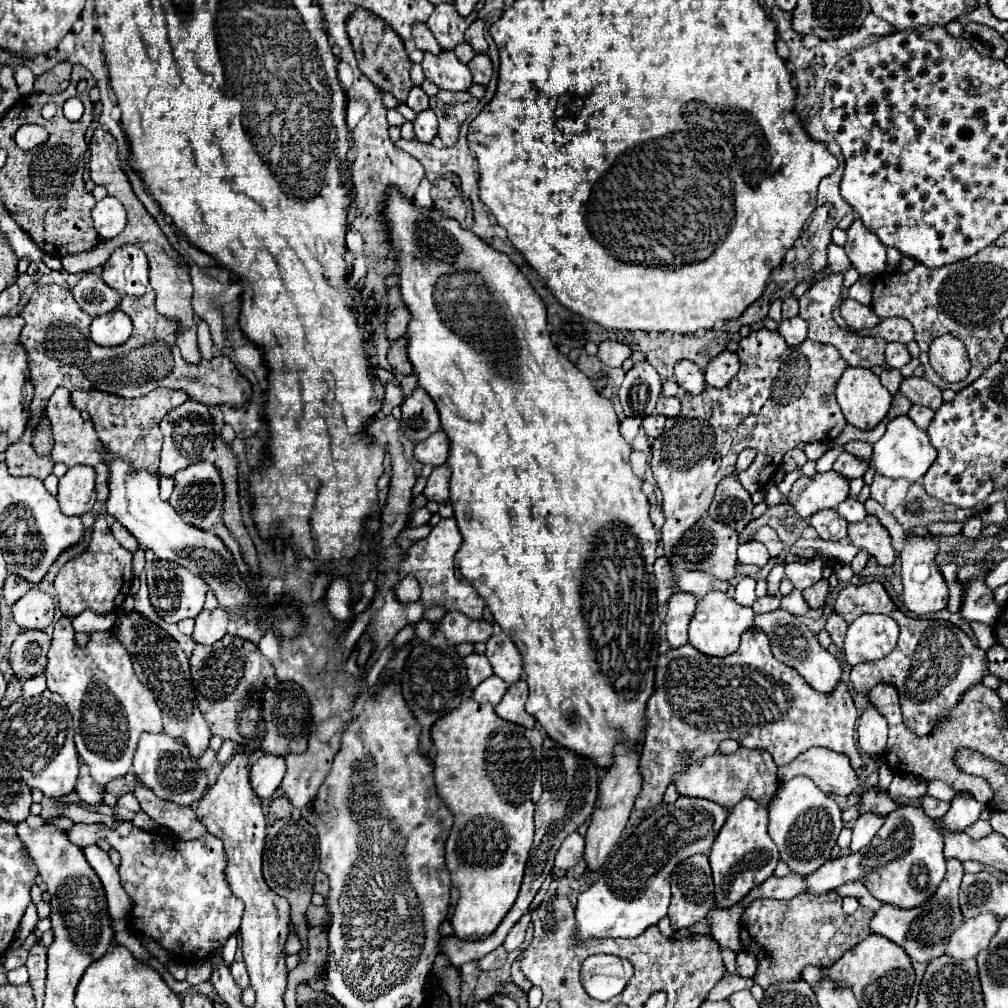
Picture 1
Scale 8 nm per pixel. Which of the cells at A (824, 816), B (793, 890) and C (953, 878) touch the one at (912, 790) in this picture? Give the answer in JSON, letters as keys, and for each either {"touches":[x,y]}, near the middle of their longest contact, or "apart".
{"A":"apart","B":"apart","C":"apart"}

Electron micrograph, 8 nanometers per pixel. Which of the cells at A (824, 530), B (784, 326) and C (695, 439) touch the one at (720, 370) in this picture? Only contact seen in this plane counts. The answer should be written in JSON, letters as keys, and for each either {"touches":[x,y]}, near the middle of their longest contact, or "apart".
{"A":"apart","B":"apart","C":{"touches":[730,379]}}

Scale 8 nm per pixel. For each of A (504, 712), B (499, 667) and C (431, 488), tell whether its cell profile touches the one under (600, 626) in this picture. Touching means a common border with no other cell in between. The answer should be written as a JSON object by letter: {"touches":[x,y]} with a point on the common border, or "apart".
{"A":{"touches":[526,701]},"B":{"touches":[517,649]},"C":{"touches":[449,480]}}

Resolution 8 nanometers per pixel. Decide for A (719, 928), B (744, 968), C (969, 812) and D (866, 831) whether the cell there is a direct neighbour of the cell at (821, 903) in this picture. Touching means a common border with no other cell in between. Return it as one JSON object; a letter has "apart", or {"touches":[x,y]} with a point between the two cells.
{"A":{"touches":[739,928]},"B":{"touches":[754,958]},"C":{"touches":[820,893]},"D":"apart"}

